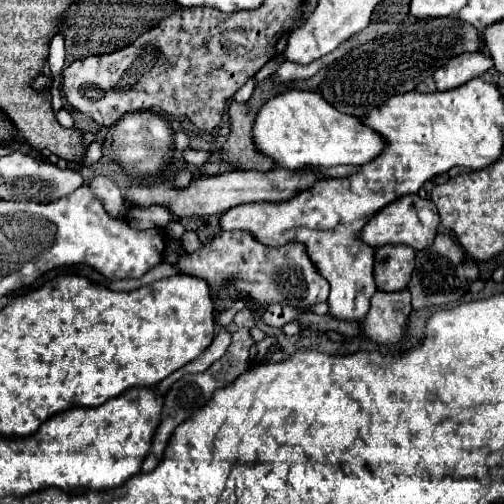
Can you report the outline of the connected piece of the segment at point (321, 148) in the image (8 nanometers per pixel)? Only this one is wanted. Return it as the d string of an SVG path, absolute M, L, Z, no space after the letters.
M289 90L271 98L255 118L253 138L265 156L289 170L311 164L323 168L339 164L363 166L385 150L381 134L361 124L359 118L339 114L339 110L335 110L329 102L323 102L321 94L305 90Z

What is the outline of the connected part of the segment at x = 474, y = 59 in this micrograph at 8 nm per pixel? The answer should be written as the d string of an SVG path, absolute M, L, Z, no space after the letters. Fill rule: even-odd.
M473 52L473 54L459 54L451 58L445 66L435 72L435 86L437 90L453 90L471 78L485 74L493 66L491 56L487 52Z

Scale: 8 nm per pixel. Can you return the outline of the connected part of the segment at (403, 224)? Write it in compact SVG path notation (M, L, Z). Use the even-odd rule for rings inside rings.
M417 194L411 196L403 196L397 198L395 202L387 204L383 210L379 210L361 230L361 238L365 244L379 248L385 244L405 244L411 246L413 250L423 250L427 248L435 234L437 234L437 226L439 226L439 214L437 208L433 206L431 200L423 200Z

